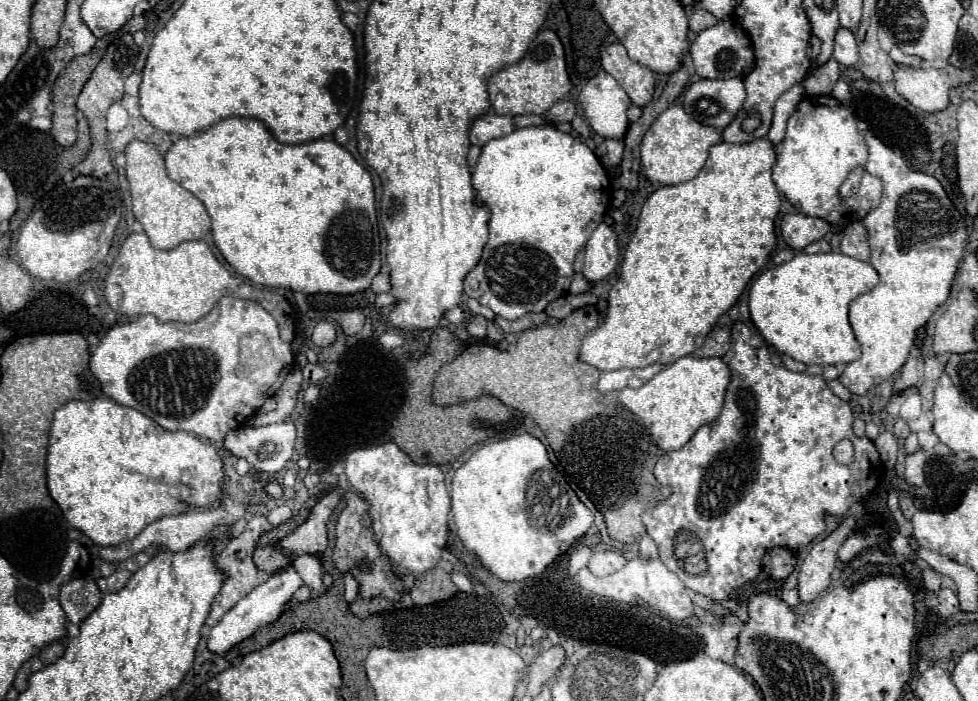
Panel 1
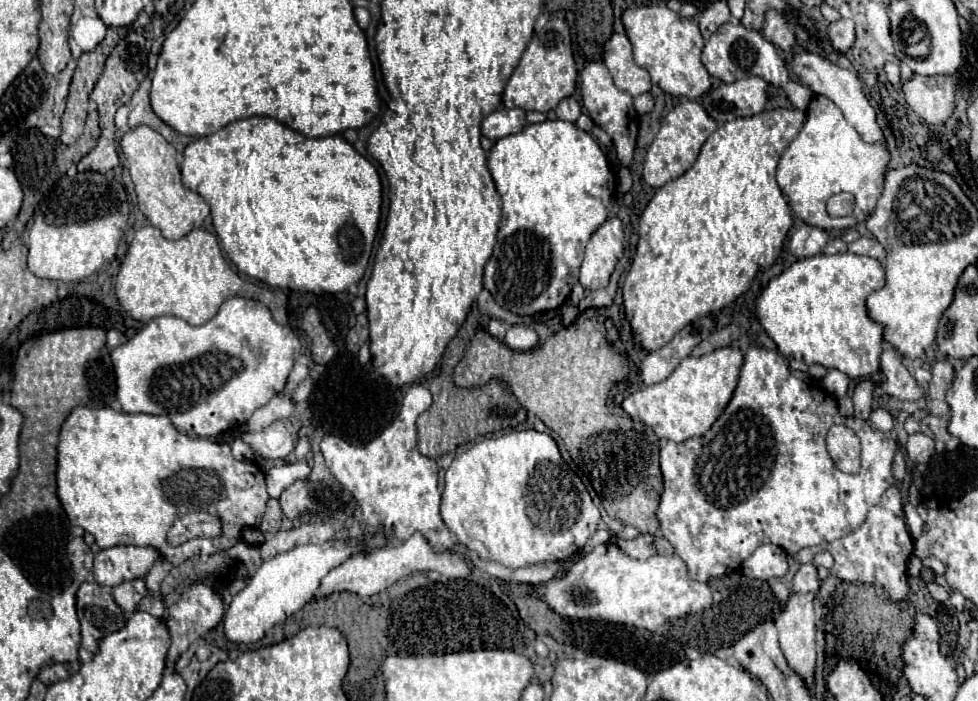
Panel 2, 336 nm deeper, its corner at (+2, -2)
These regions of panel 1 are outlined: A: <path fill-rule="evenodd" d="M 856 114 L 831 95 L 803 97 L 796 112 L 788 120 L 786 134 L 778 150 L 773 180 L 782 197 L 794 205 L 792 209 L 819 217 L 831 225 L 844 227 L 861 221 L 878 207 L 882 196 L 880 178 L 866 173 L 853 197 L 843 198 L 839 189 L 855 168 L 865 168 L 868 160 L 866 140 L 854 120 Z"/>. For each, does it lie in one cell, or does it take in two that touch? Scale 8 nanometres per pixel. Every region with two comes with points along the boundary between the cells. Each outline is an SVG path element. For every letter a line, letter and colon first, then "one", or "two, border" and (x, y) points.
A: one

